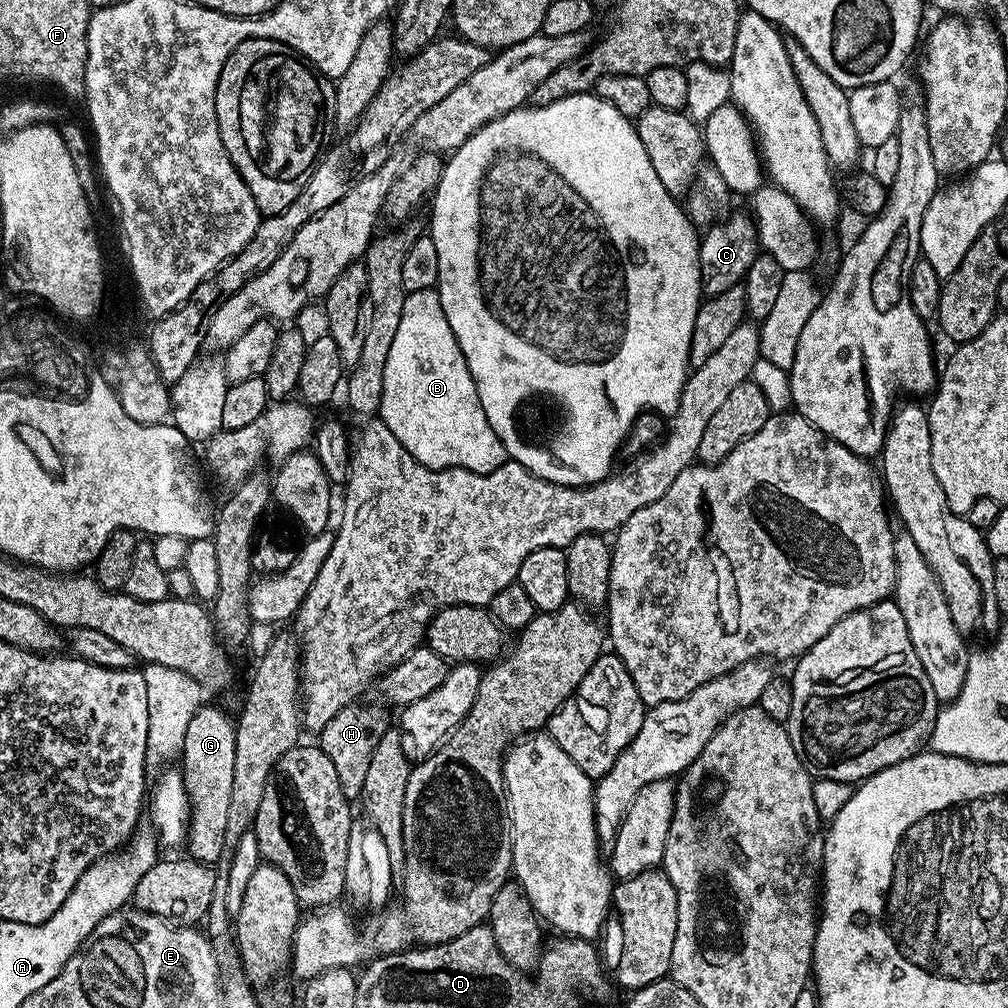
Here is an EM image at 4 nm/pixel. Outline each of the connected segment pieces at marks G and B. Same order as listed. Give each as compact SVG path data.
M211 702L201 706L190 727L182 749L182 775L188 787L188 834L187 855L193 860L213 866L221 863L220 855L226 852L226 822L230 814L230 790L234 790L234 742L236 726L233 717L228 717Z
M436 288L418 290L405 295L402 306L402 323L398 325L398 335L390 345L390 354L386 357L386 374L382 374L382 402L378 416L384 421L390 434L394 434L394 438L398 438L398 442L402 442L402 446L406 446L409 454L427 468L465 468L471 472L492 472L506 462L502 442L498 438L498 434L494 434L494 430L490 430L490 422L486 422L486 414L482 411L482 402L478 398L476 383L466 366L466 358L458 346L458 338L454 338L454 330L450 330L450 322L446 322L446 310L442 310L440 293Z

